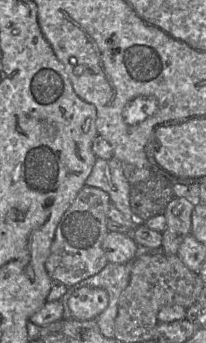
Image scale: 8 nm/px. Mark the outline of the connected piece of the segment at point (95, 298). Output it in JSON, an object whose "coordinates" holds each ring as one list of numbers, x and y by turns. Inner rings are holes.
{"coordinates":[[81,286,73,290,67,303,72,318,93,320,108,306,109,296,104,288]]}

